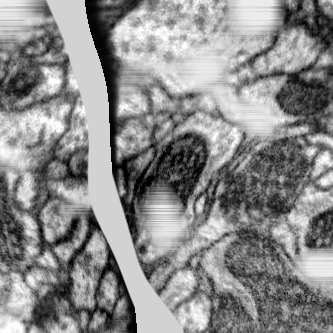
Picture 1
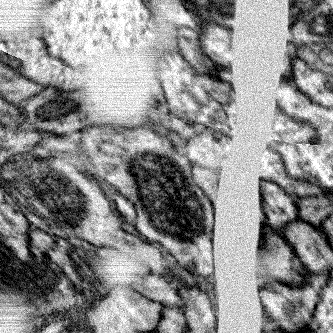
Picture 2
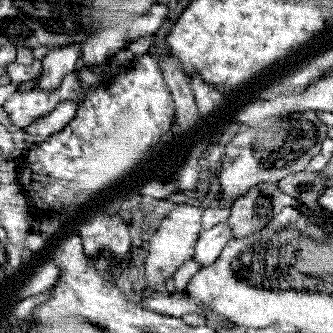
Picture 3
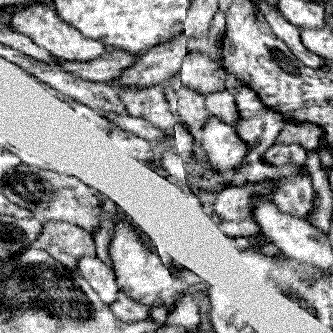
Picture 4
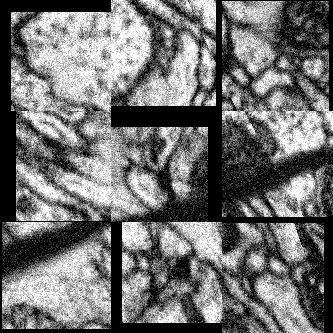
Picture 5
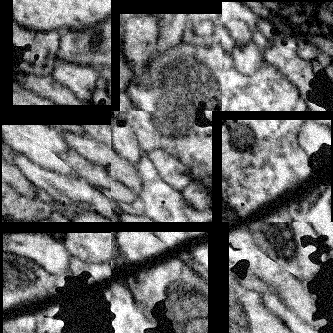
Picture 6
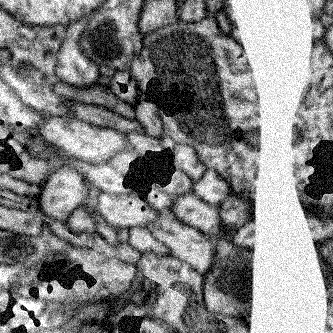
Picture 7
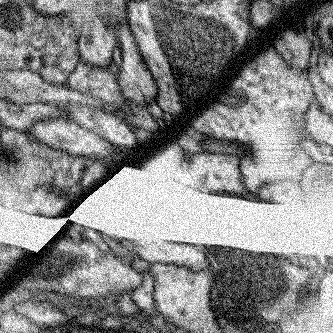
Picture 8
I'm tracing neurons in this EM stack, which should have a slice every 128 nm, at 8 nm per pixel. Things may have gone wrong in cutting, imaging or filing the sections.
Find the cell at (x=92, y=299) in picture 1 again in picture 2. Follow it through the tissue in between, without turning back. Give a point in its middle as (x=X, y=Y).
(x=284, y=266)

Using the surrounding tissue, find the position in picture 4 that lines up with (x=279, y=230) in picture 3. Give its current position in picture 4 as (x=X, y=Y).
(x=55, y=279)

